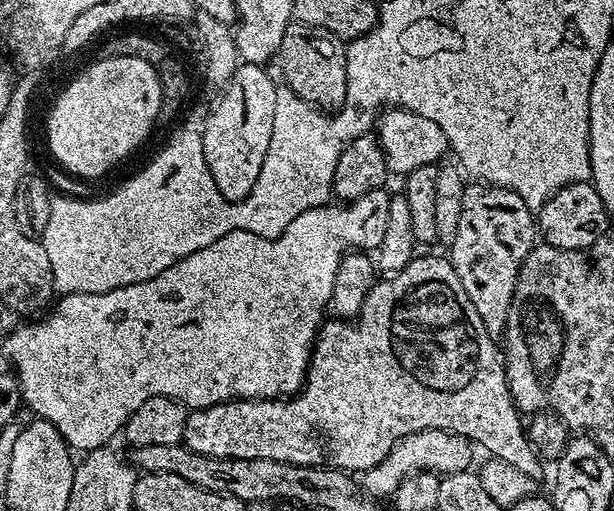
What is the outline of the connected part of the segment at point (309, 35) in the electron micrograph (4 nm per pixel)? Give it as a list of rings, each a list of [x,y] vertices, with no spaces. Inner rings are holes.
[[[292,20],[291,24],[285,27],[277,61],[283,64],[286,86],[311,105],[318,105],[324,111],[337,111],[345,103],[347,45],[344,38],[333,35],[333,31]]]

